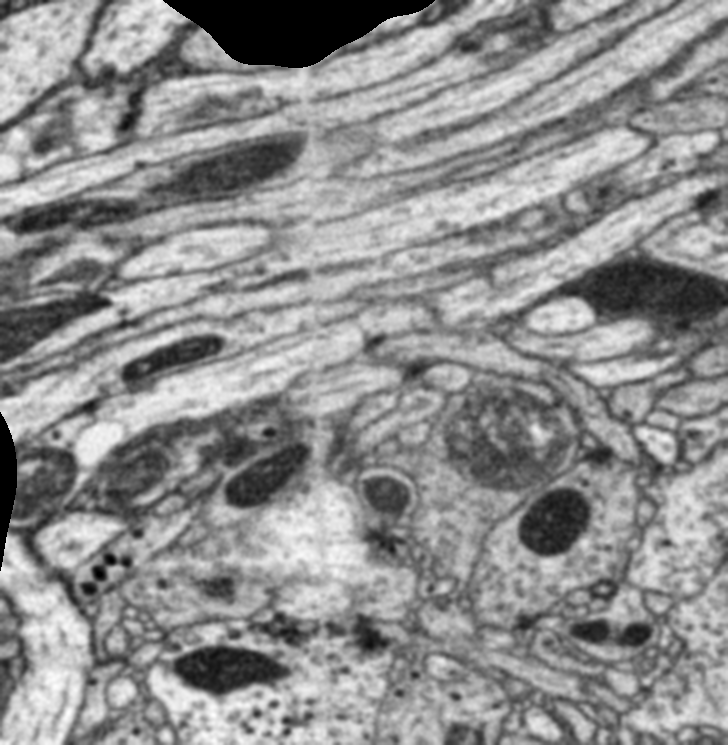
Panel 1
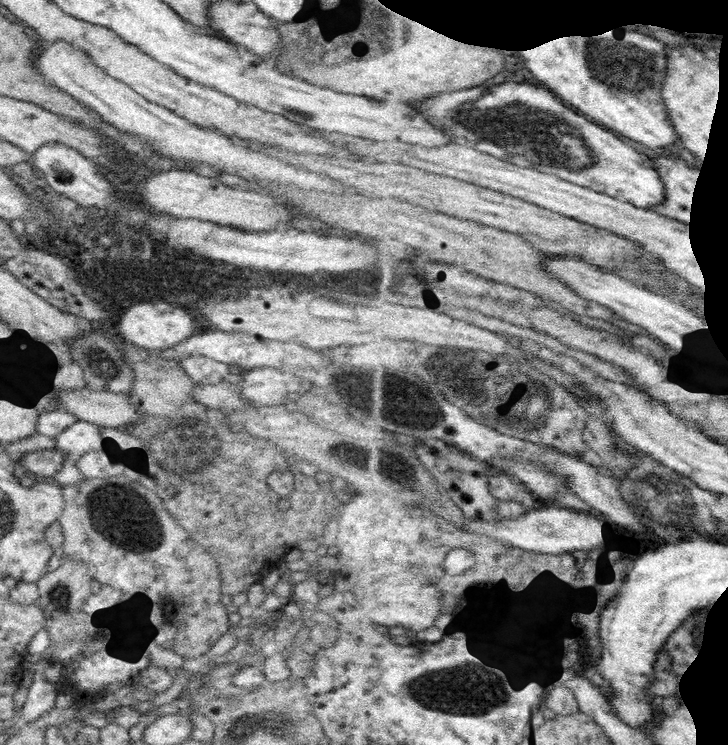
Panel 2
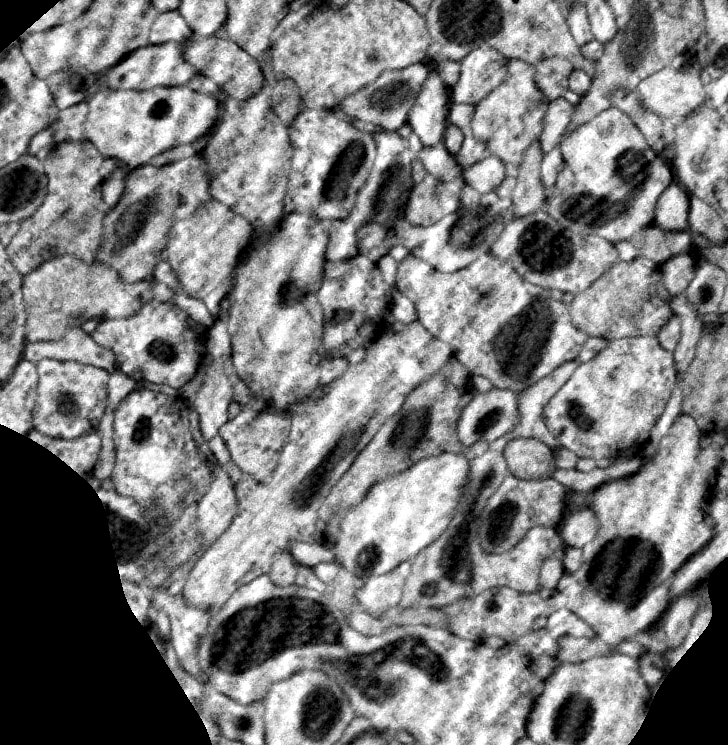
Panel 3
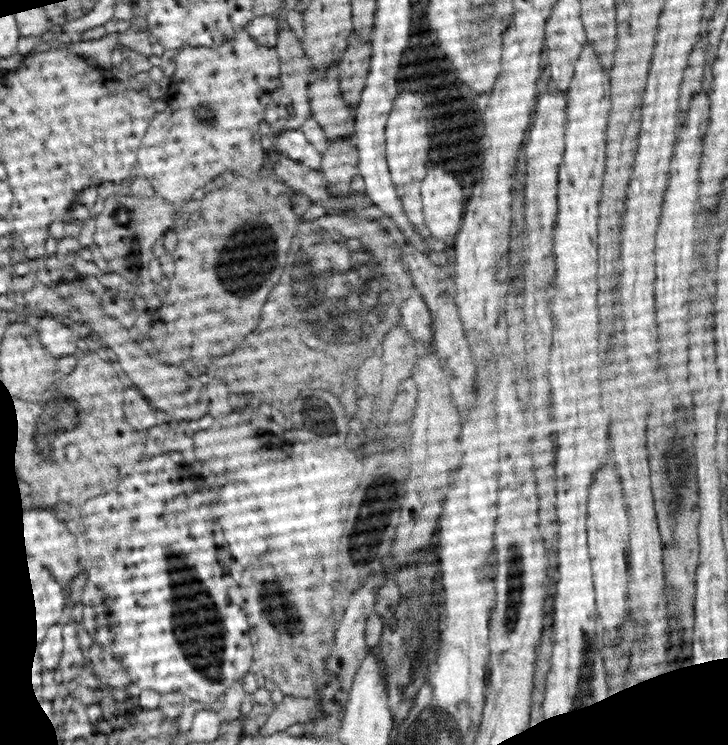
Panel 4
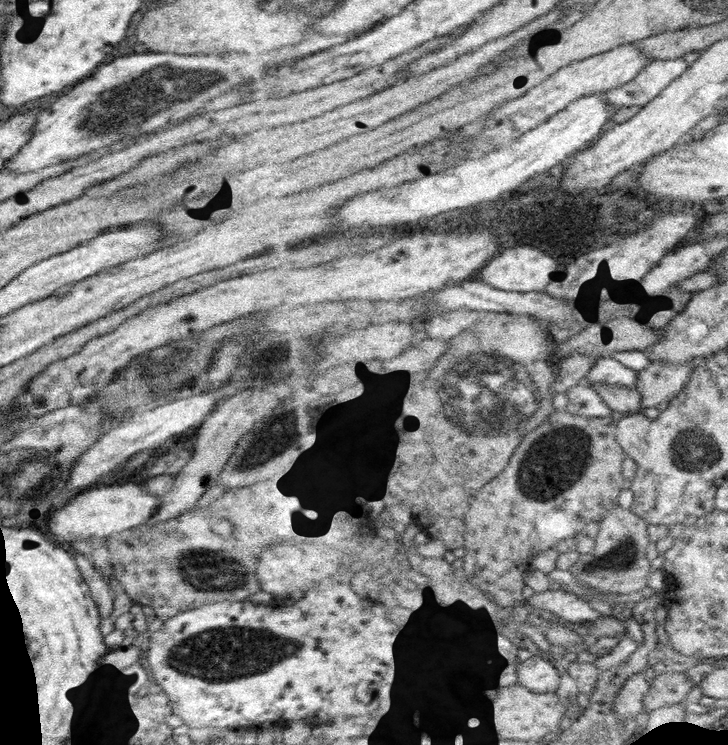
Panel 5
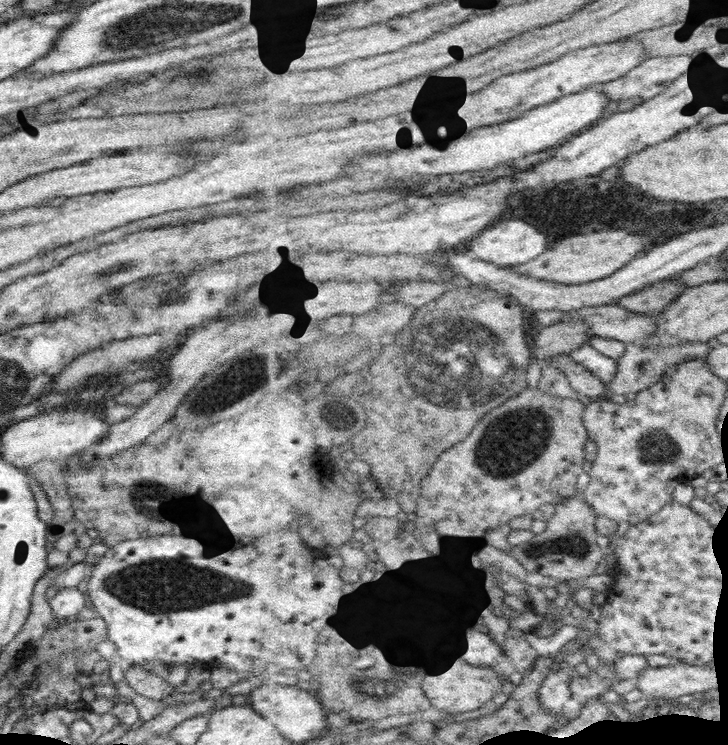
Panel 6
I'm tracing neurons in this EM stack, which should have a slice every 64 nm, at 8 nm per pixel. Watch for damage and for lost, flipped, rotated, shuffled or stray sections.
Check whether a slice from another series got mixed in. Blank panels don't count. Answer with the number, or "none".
3

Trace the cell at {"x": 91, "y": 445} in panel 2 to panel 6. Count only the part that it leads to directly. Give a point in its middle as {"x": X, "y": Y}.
{"x": 605, "y": 368}

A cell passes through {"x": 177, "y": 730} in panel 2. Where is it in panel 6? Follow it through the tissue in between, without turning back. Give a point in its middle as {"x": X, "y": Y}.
{"x": 473, "y": 648}

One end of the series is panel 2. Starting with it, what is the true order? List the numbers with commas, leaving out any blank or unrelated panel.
2, 5, 6, 4, 1

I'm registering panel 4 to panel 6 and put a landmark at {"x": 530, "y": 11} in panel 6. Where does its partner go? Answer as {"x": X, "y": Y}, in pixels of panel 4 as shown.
{"x": 661, "y": 129}

